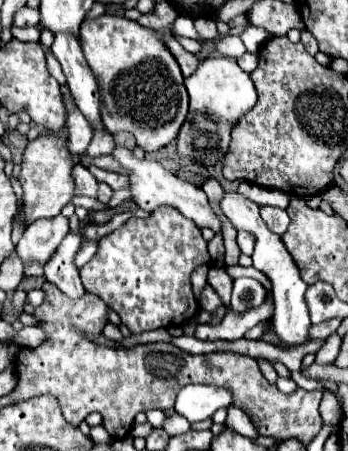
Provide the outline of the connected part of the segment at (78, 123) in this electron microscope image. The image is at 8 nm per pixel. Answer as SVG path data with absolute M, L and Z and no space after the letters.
M66 85L60 87L62 91L62 99L66 103L66 113L68 113L68 129L70 129L70 141L68 141L68 151L72 151L72 155L82 155L86 151L86 147L90 145L92 139L92 127L88 127L88 121L84 119L84 115L80 115L80 111L76 111L76 105L72 103L72 93L68 91Z

